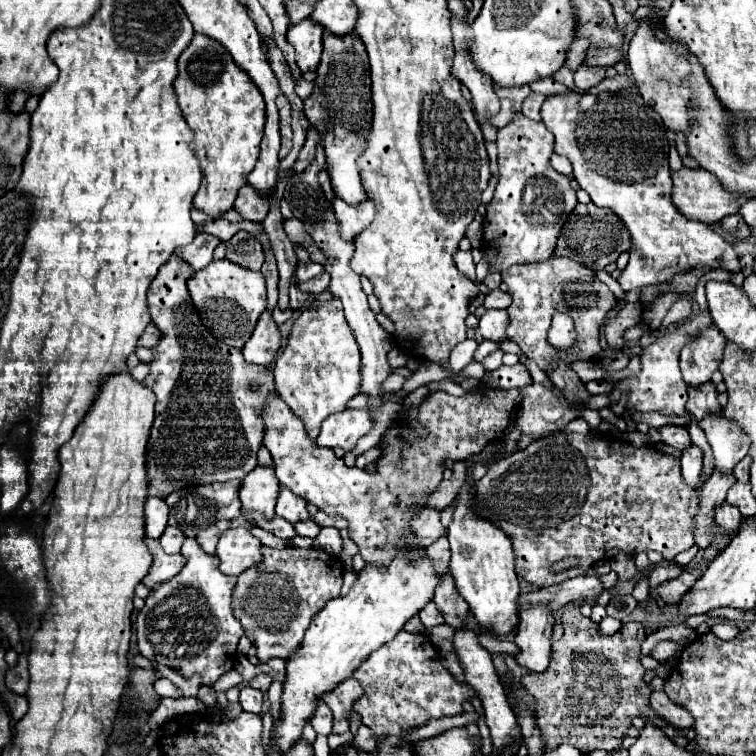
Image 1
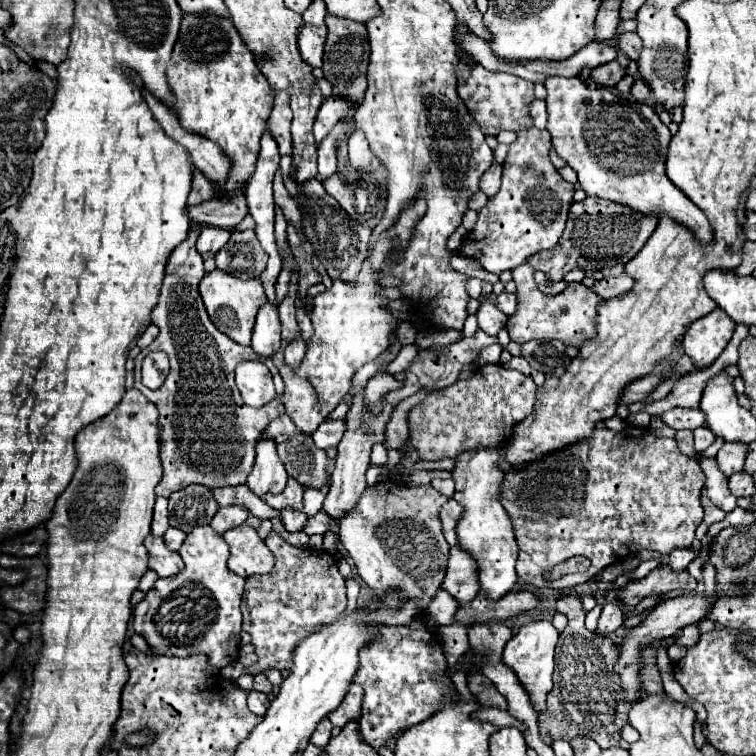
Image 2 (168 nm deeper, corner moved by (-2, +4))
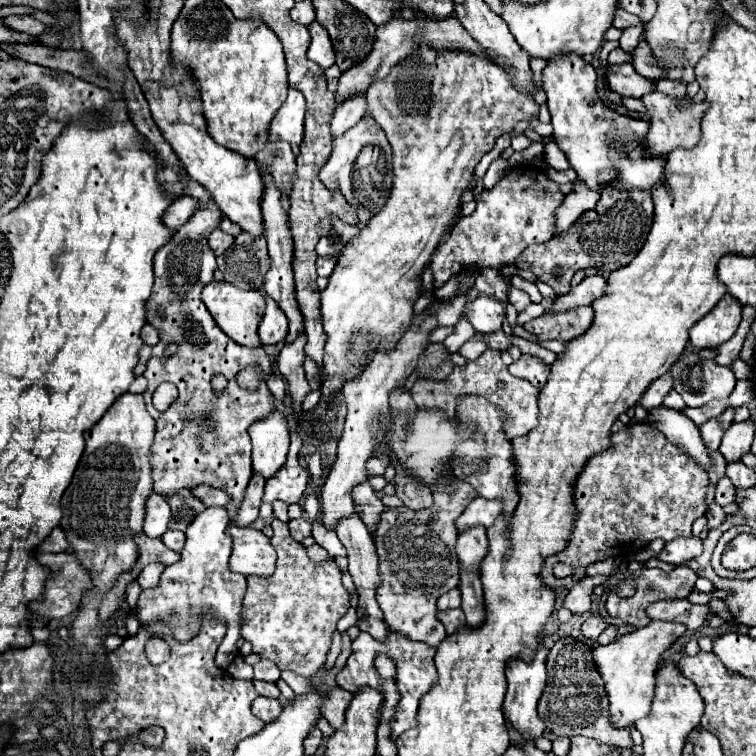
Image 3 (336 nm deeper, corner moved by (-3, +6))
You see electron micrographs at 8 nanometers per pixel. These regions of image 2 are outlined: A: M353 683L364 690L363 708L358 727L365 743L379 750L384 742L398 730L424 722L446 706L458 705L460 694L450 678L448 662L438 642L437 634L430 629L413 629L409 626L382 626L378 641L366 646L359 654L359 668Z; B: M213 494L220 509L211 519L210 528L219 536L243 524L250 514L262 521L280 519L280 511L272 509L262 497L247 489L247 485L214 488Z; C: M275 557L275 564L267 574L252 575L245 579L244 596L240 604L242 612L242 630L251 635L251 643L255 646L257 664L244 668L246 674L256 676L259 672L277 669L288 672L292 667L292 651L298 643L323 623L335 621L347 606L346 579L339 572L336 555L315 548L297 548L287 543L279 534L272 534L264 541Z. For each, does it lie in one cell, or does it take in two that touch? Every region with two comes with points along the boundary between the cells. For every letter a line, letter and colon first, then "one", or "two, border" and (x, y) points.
A: one
B: two, border (220, 507), (240, 505), (250, 513)
C: one

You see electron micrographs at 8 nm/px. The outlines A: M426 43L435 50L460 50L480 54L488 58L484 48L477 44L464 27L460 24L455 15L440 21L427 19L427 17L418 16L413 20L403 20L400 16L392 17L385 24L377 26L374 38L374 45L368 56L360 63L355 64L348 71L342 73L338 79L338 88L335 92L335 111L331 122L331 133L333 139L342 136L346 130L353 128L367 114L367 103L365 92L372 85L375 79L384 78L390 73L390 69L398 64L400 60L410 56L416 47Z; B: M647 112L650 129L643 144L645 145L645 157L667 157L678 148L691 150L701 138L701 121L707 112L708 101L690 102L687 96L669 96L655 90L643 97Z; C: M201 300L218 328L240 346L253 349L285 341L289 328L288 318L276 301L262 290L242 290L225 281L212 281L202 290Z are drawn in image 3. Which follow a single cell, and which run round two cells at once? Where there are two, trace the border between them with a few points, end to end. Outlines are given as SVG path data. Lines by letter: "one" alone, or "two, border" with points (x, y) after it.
A: two, border (364, 95), (360, 92), (352, 93), (336, 106)
B: one
C: two, border (265, 295), (264, 309), (257, 328), (261, 345)

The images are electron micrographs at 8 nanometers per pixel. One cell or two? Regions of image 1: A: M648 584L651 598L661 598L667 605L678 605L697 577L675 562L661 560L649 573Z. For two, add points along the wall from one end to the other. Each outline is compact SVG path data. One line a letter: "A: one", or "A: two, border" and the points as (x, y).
A: two, border (684, 571), (676, 577), (663, 581), (650, 589)

